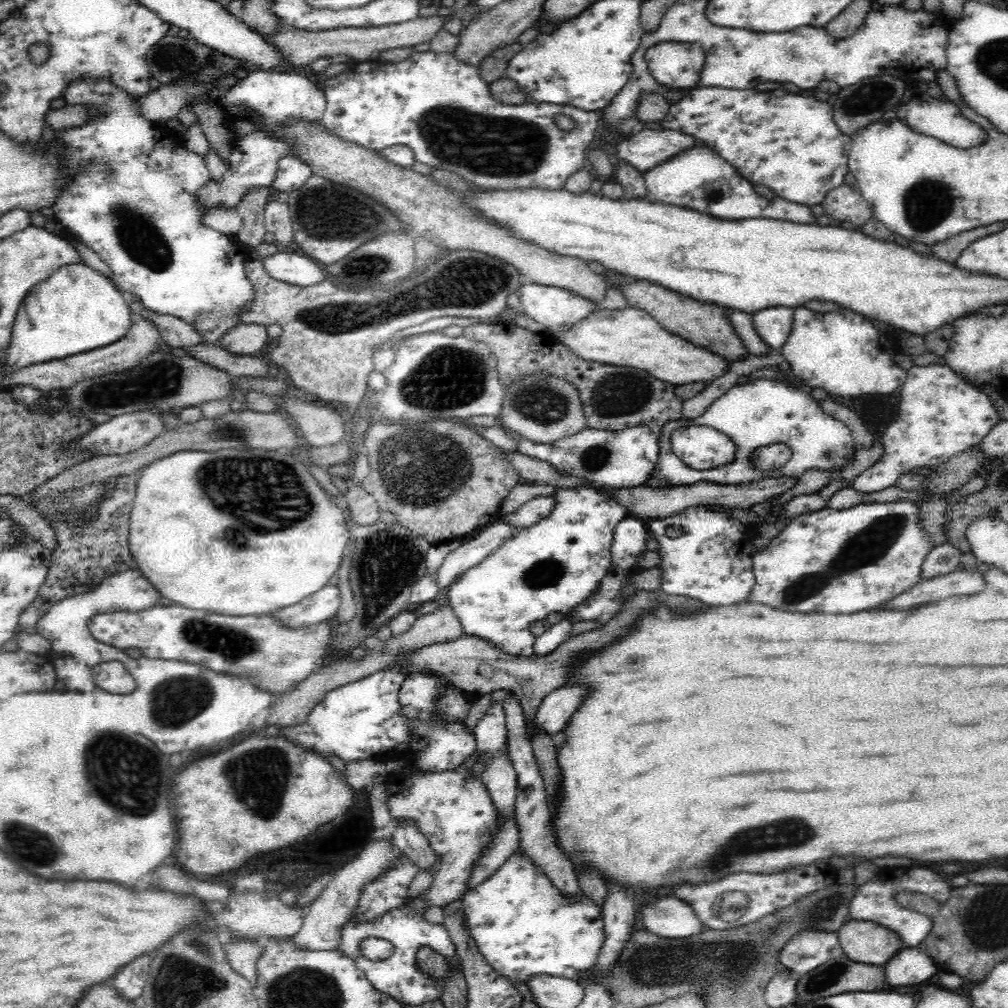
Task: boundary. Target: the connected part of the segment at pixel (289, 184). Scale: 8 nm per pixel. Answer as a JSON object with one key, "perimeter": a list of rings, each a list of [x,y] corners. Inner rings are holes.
{"perimeter":[[[284,157],[279,162],[276,180],[274,180],[272,188],[278,192],[291,193],[304,185],[312,176],[314,174],[309,164],[296,157]]]}

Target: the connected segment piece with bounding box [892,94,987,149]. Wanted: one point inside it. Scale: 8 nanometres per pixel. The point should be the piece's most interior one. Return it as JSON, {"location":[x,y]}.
{"location":[941,119]}

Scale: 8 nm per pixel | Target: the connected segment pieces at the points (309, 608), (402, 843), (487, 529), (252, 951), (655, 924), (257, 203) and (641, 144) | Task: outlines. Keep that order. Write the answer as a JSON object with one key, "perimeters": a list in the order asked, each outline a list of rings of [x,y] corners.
{"perimeters":[[[[326,585],[292,606],[262,615],[276,617],[282,624],[294,629],[296,626],[315,625],[336,616],[340,603],[338,587]]],[[[395,819],[391,839],[393,845],[410,857],[410,861],[415,863],[421,871],[436,872],[435,862],[438,856],[415,822],[401,822]]],[[[501,520],[484,526],[479,535],[466,541],[451,553],[437,572],[437,583],[440,588],[450,586],[466,569],[480,564],[487,556],[490,556],[503,542],[511,539],[515,533],[515,527],[502,523]]],[[[232,940],[224,944],[224,950],[231,967],[254,986],[257,983],[256,961],[261,957],[263,946],[246,940]]],[[[674,896],[652,898],[642,910],[646,930],[667,940],[680,940],[698,934],[704,927],[690,905]]],[[[268,186],[248,188],[248,191],[234,204],[234,208],[241,216],[243,227],[239,232],[239,243],[246,244],[250,249],[264,242],[267,230],[264,220],[264,204],[273,197]]],[[[645,128],[636,135],[621,137],[614,158],[643,173],[696,145],[701,146],[701,142],[688,133]]]]}

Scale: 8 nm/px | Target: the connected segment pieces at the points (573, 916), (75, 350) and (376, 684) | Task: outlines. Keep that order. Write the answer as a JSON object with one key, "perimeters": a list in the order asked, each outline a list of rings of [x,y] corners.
{"perimeters":[[[[520,850],[477,888],[463,895],[460,912],[464,913],[470,937],[486,962],[508,980],[522,984],[527,984],[534,975],[579,981],[580,975],[594,966],[605,940],[603,913],[599,906],[585,896],[564,897]]],[[[83,262],[60,267],[42,283],[36,284],[18,307],[2,373],[5,374],[5,378],[8,378],[12,371],[33,364],[54,359],[60,360],[67,356],[79,355],[82,351],[94,351],[95,348],[107,347],[120,340],[128,332],[133,323],[130,313],[129,304],[122,297],[116,283],[108,276]]],[[[384,669],[335,688],[327,692],[322,702],[312,709],[304,724],[286,727],[282,730],[282,736],[326,758],[334,754],[346,762],[364,758],[379,763],[390,760],[391,751],[407,751],[410,739],[410,720],[402,714],[398,696],[408,674],[411,673]]]]}

